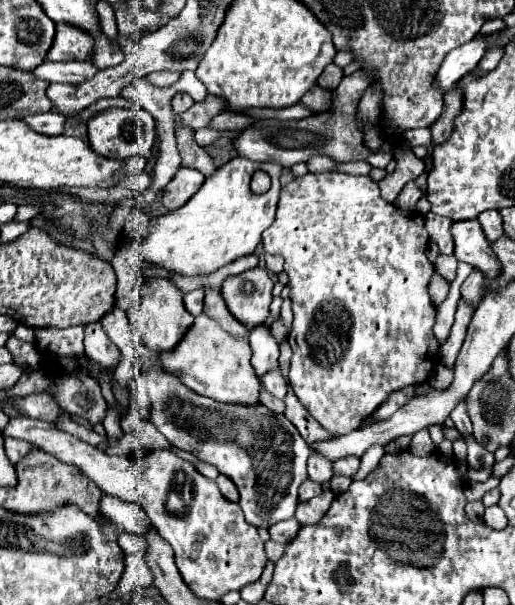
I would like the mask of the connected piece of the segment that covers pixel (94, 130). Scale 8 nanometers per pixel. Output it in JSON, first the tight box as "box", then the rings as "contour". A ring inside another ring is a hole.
{"box":[87,110,155,160],"contour":[[[105,110],[105,114],[97,114],[93,122],[87,122],[89,128],[89,144],[91,150],[99,156],[125,160],[131,156],[151,156],[151,148],[155,144],[155,122],[145,110]]]}

